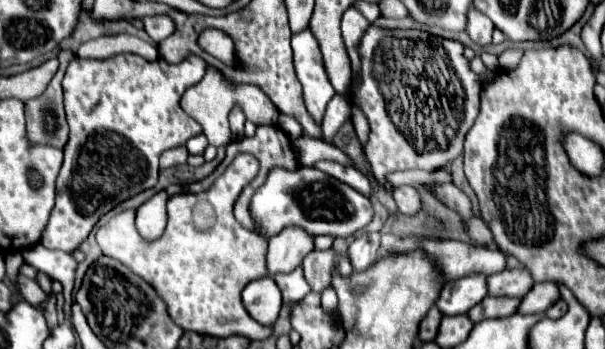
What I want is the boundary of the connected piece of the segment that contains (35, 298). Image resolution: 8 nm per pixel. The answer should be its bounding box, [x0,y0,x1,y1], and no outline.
[16,274,46,306]

